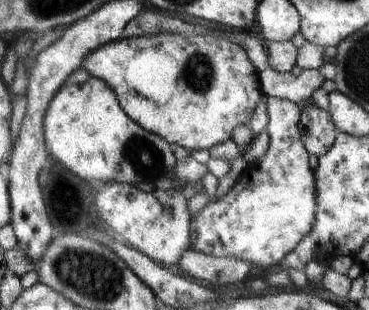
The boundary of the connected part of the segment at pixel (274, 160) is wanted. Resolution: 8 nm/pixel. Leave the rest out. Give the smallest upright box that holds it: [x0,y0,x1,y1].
[191,97,317,268]

